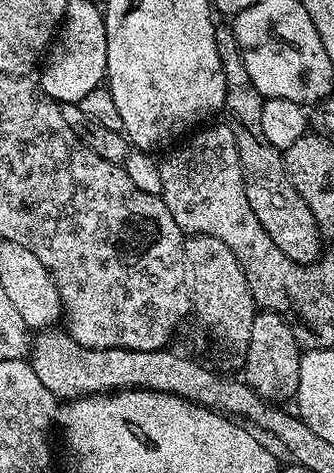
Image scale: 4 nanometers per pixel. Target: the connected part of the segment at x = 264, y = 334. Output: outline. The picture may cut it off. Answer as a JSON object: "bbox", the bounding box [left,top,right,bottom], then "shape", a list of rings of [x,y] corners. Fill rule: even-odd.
{"bbox":[244,310,303,405],"shape":[[[259,310],[252,321],[250,344],[244,349],[245,355],[244,381],[257,395],[275,405],[285,404],[285,399],[293,400],[297,396],[303,352],[295,328],[286,316],[277,315],[274,311]]]}

